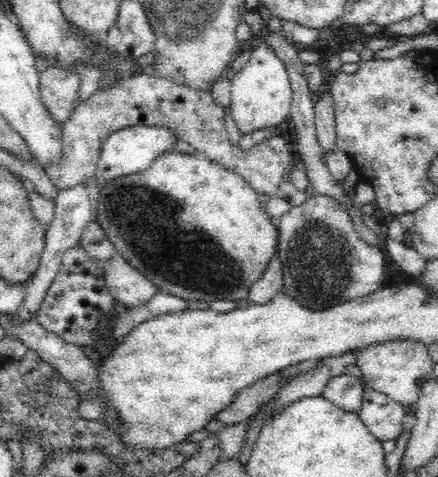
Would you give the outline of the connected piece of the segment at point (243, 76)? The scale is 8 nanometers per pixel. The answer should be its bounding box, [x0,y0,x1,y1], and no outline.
[231,40,293,135]

